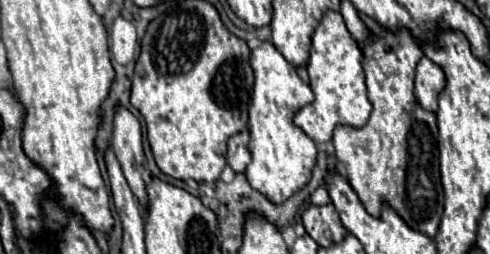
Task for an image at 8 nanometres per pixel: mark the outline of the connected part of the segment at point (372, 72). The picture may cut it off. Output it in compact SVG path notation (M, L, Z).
M381 30L381 34L371 34L371 40L373 42L363 48L363 68L373 112L363 128L335 126L335 156L345 170L347 182L371 216L377 218L381 206L389 204L409 228L435 238L443 216L443 186L437 152L439 132L435 114L423 110L413 96L415 66L423 52L405 30L399 34Z

